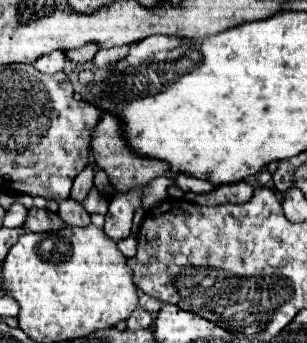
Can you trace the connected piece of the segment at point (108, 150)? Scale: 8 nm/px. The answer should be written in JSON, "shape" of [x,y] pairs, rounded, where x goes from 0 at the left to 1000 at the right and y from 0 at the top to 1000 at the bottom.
{"shape":[[[336,332],[322,344],[322,362],[309,362],[309,373],[296,379],[296,443],[303,443],[303,461],[309,461],[309,478],[342,496],[342,507],[355,513],[355,531],[362,542],[381,554],[381,560],[420,560],[433,554],[440,542],[459,548],[472,542],[479,531],[492,531],[498,519],[511,513],[531,513],[544,496],[557,496],[537,472],[524,466],[498,466],[498,461],[472,461],[472,455],[453,455],[440,449],[433,437],[420,437],[407,402],[401,402],[401,385],[394,385],[394,362],[375,338],[362,332]]]}

